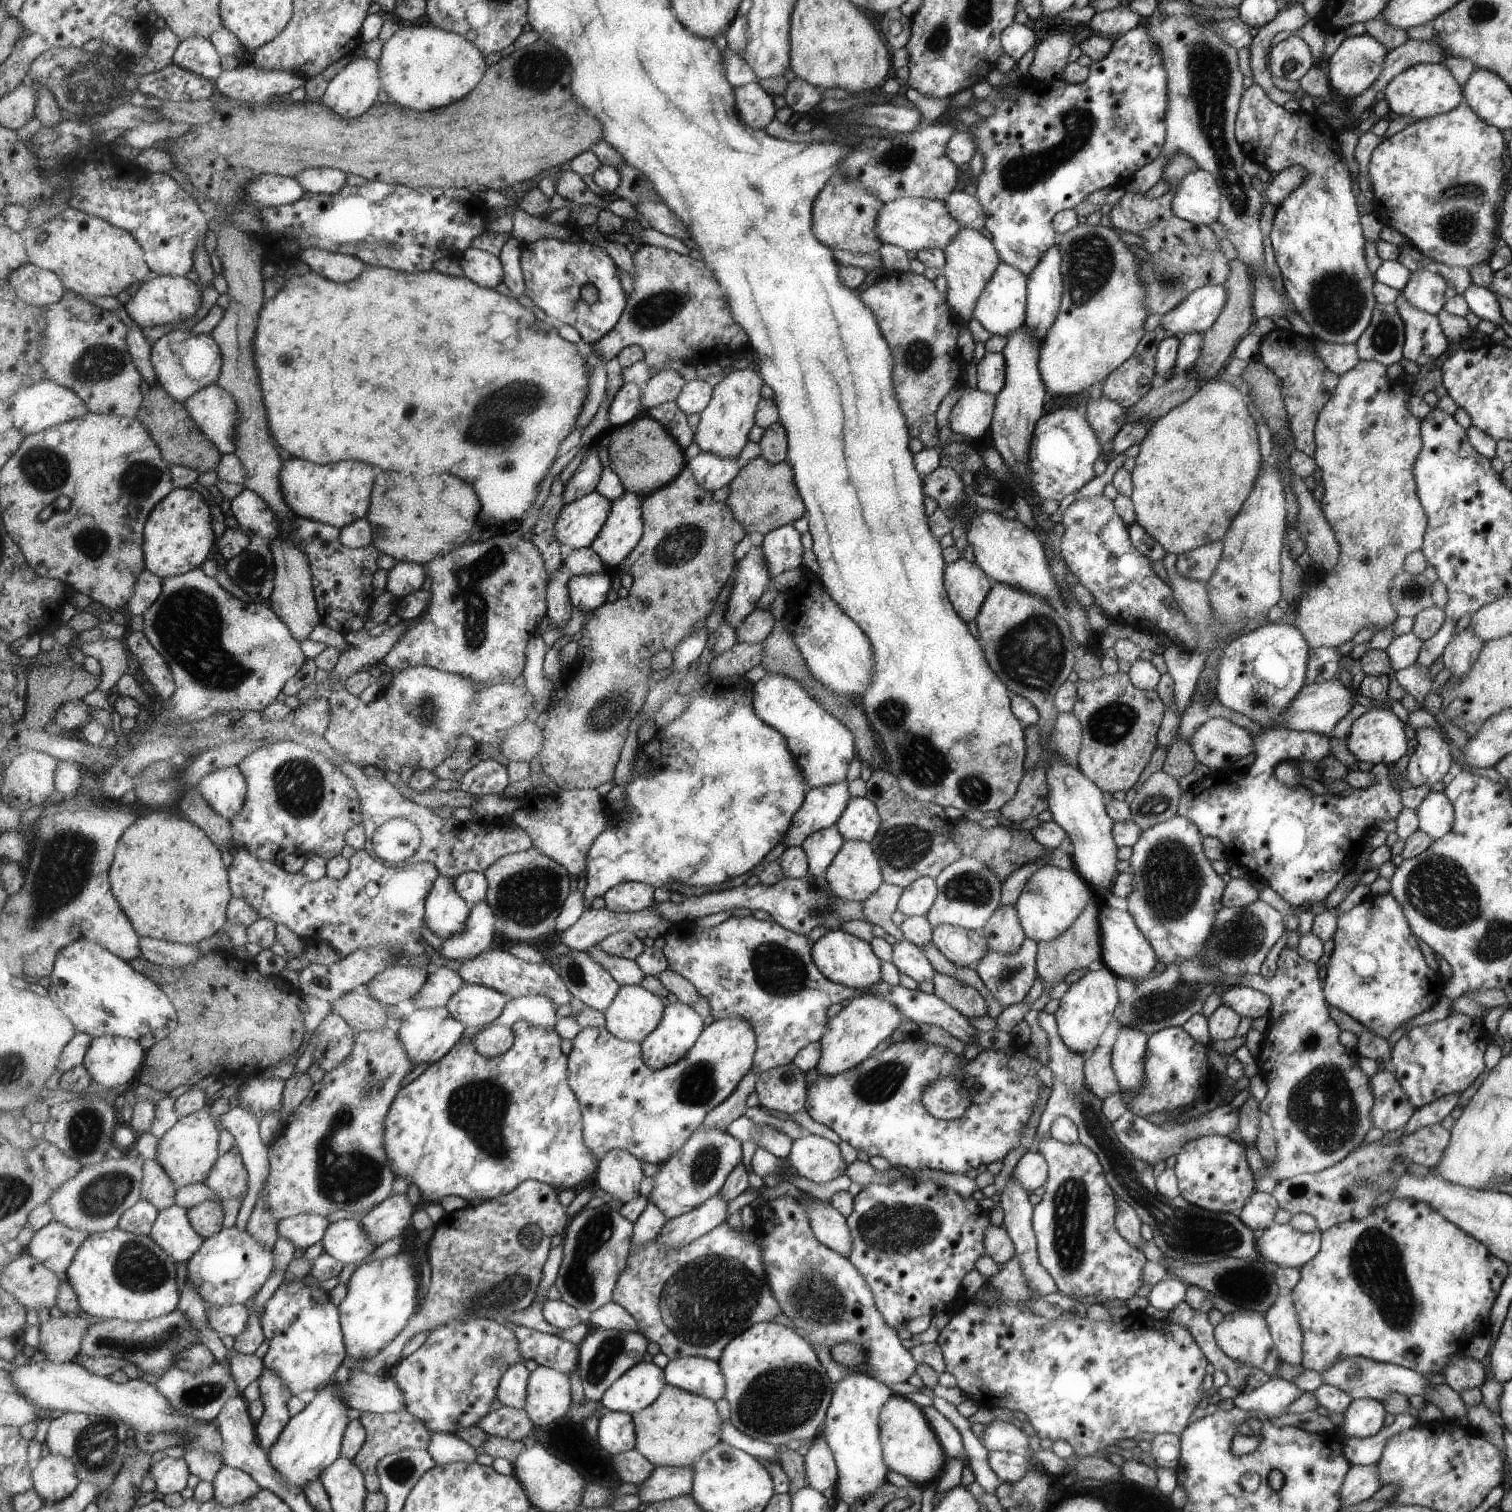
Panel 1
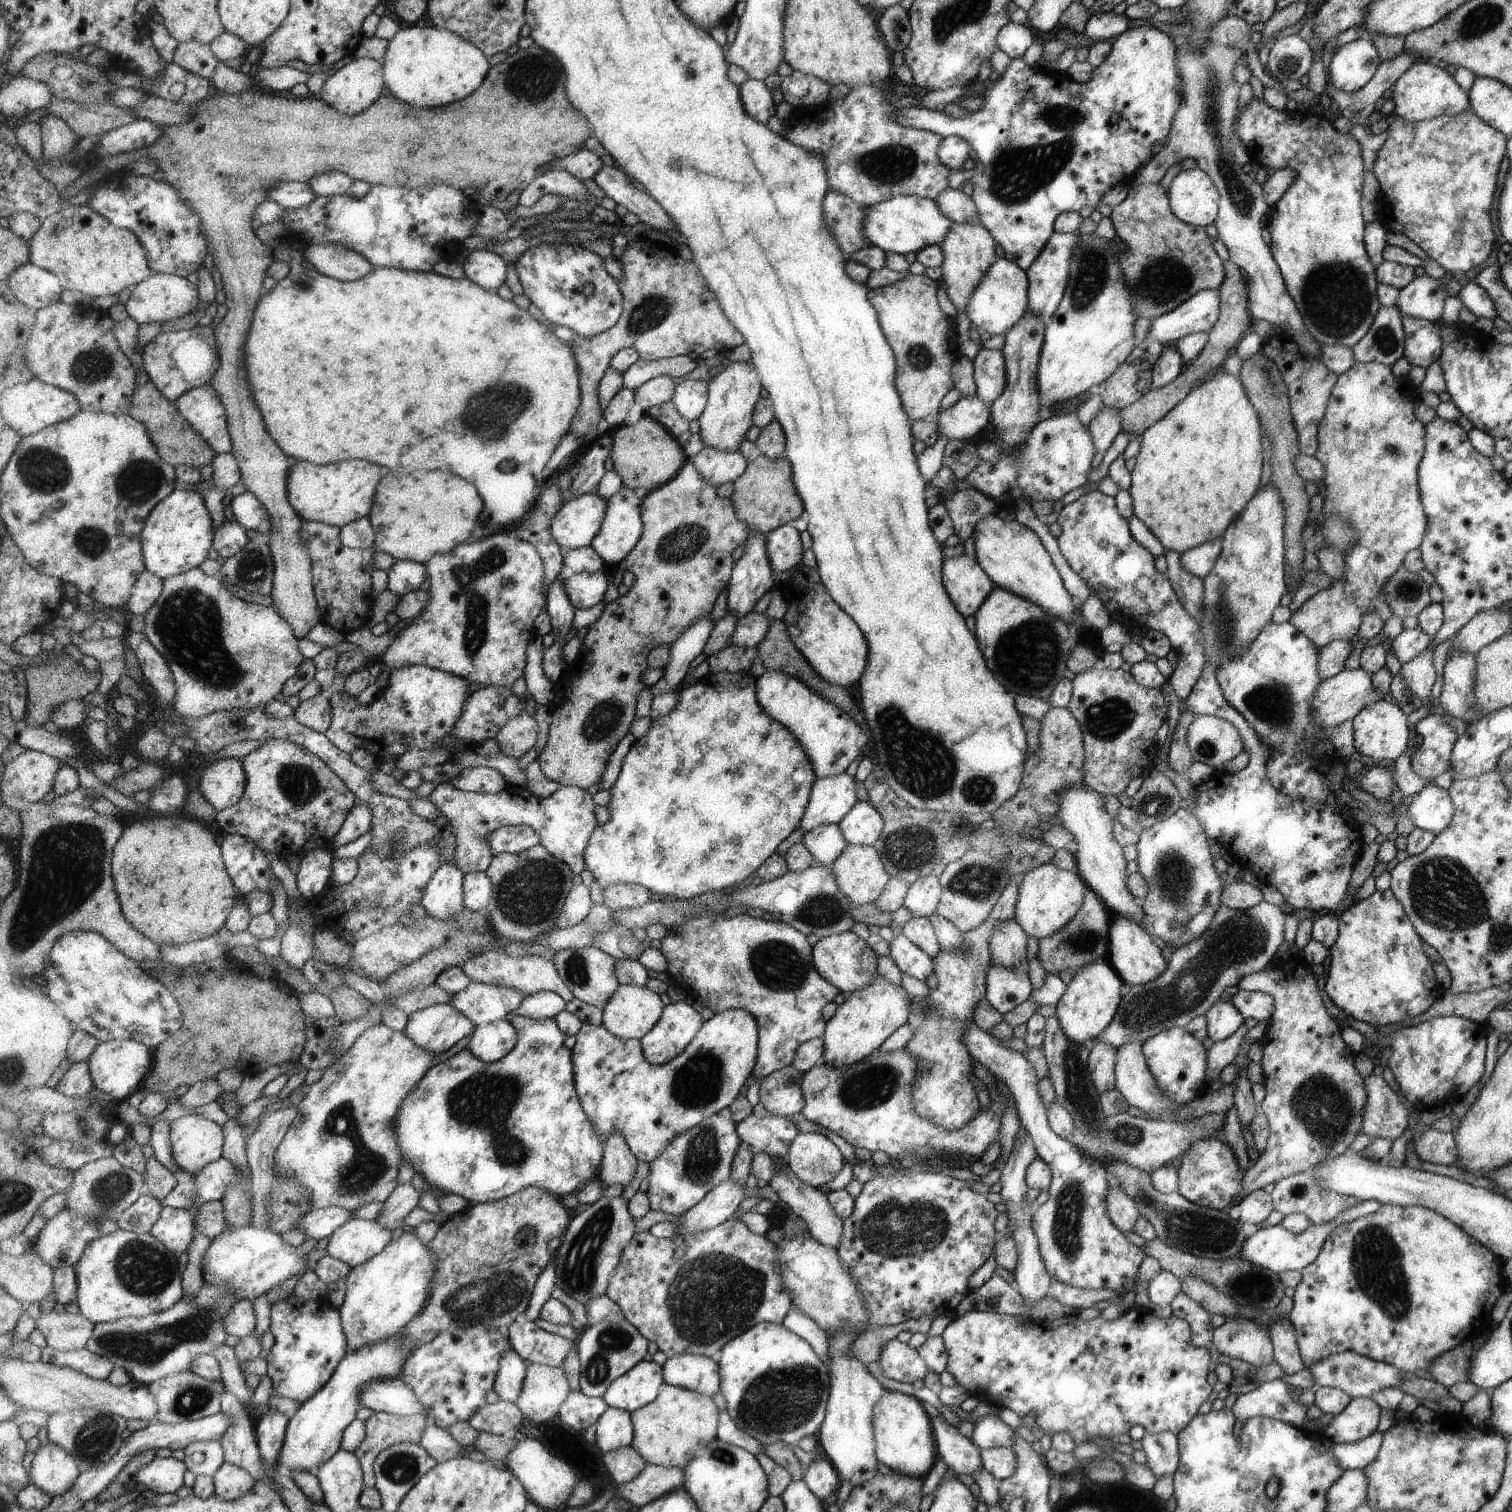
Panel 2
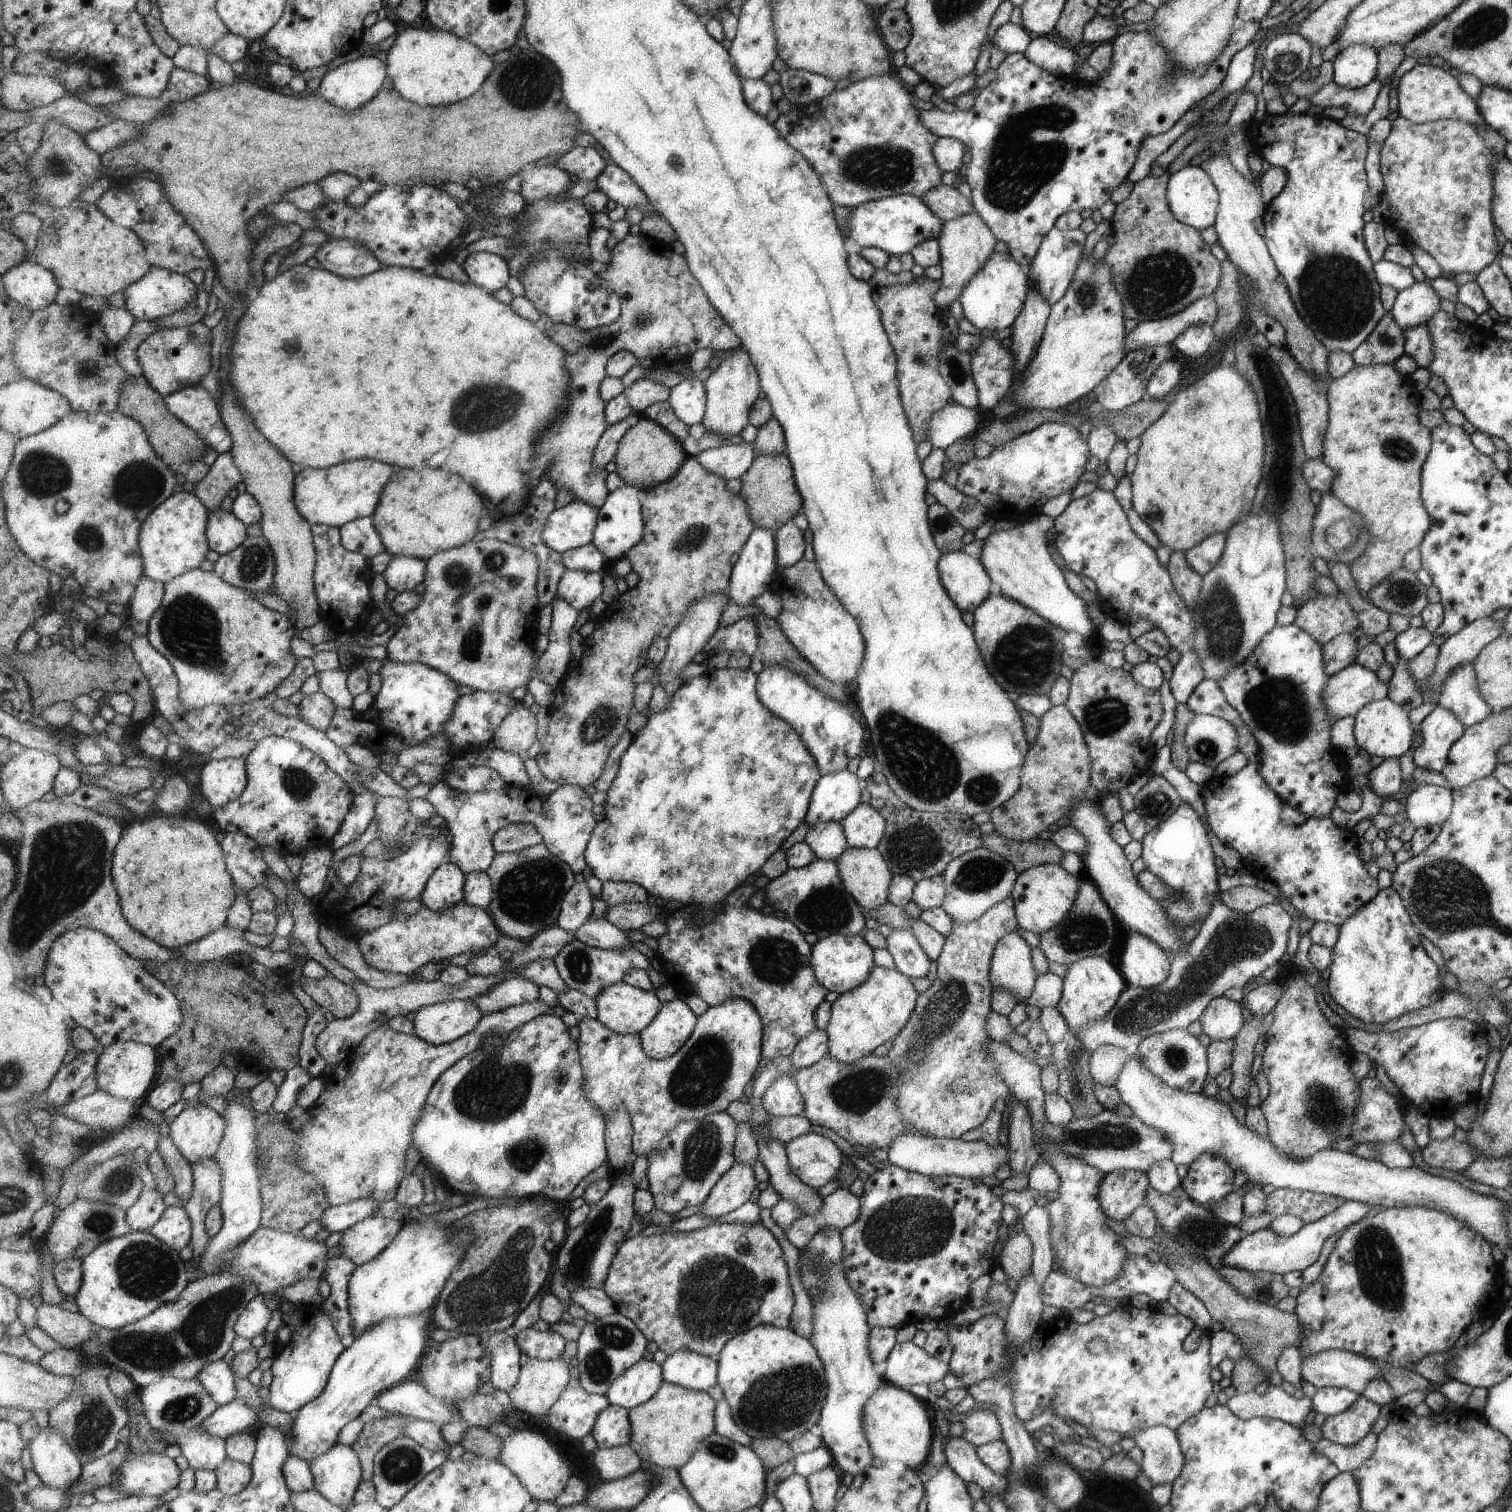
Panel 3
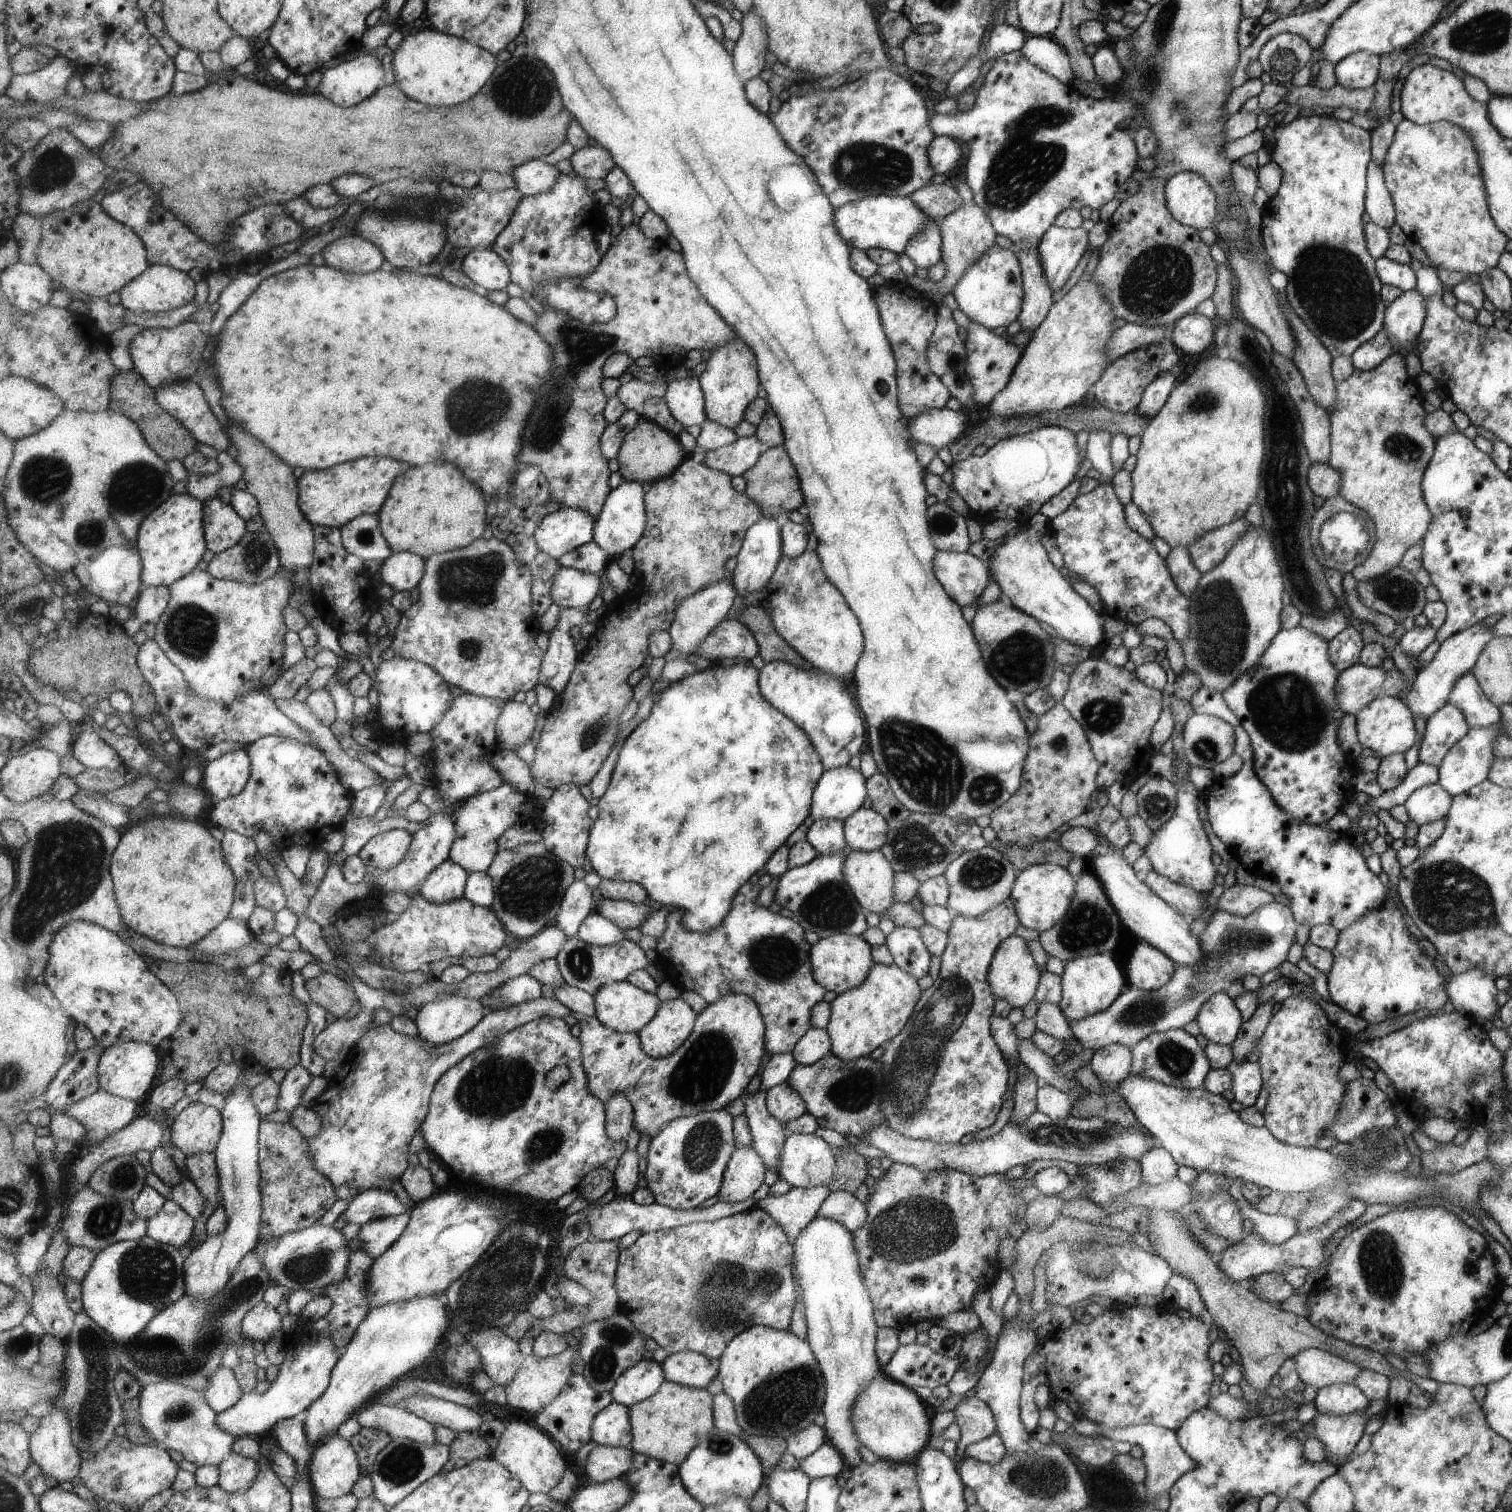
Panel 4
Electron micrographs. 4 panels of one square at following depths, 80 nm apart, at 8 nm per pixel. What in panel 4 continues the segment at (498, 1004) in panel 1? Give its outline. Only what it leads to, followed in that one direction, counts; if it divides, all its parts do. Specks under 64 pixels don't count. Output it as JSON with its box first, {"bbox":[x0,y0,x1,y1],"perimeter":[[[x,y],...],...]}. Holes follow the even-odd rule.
{"bbox":[481,975,543,1010],"perimeter":[[[521,975],[508,980],[490,995],[484,996],[481,1002],[489,1010],[489,1007],[498,1003],[516,1005],[534,1001],[543,997],[542,986],[541,981],[535,980],[533,976]]]}

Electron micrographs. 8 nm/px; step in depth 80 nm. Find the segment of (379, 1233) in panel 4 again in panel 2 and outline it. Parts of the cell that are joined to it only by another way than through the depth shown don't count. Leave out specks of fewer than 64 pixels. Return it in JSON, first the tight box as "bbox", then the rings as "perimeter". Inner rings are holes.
{"bbox":[326,1219,393,1268],"perimeter":[[[349,1219],[333,1231],[326,1250],[354,1268],[383,1252],[391,1238],[393,1231],[375,1219]]]}

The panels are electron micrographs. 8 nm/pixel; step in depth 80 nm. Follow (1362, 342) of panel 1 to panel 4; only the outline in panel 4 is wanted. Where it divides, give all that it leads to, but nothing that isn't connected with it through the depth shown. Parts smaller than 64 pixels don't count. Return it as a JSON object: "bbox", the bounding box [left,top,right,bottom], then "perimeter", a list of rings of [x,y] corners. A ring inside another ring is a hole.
{"bbox":[1349,328,1397,371],"perimeter":[[[1381,328],[1366,343],[1357,347],[1349,356],[1355,369],[1368,371],[1375,368],[1385,357],[1397,353],[1396,348],[1391,344],[1388,332]]]}

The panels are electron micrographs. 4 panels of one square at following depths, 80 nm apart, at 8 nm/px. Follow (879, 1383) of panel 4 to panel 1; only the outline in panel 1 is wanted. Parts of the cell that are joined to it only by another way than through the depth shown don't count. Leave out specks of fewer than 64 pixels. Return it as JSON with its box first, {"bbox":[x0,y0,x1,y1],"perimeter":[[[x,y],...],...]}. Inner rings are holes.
{"bbox":[879,1393,943,1486],"perimeter":[[[893,1393],[880,1411],[879,1422],[884,1463],[887,1464],[889,1470],[902,1474],[909,1481],[917,1485],[925,1486],[925,1482],[933,1480],[935,1474],[943,1466],[943,1448],[937,1436],[934,1435],[934,1431],[932,1431],[930,1423],[928,1423],[926,1416],[922,1413],[920,1406],[915,1405],[909,1400],[905,1400],[899,1394]]]}

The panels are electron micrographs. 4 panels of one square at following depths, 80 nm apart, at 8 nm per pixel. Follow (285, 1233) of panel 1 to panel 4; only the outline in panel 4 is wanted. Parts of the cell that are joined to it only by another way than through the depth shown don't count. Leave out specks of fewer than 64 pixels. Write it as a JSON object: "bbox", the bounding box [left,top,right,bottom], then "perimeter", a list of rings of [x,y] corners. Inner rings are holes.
{"bbox":[343,1187,408,1226],"perimeter":[[[373,1187],[352,1199],[343,1213],[347,1223],[362,1226],[375,1219],[405,1214],[408,1210],[393,1191]]]}

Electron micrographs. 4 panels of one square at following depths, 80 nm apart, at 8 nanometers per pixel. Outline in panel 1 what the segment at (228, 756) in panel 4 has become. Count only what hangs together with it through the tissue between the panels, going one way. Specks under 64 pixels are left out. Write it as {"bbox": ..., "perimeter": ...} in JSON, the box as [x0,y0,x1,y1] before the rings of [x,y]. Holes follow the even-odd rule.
{"bbox":[198,766,248,820],"perimeter":[[[238,766],[219,768],[198,786],[205,800],[227,820],[233,819],[247,800],[248,782]]]}

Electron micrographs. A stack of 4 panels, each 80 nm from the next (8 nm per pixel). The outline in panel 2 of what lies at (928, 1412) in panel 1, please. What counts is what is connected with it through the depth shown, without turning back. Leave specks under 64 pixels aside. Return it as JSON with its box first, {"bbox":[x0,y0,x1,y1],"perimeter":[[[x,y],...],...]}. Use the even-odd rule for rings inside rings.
{"bbox":[931,1417,983,1476],"perimeter":[[[931,1417],[934,1426],[935,1444],[938,1445],[939,1456],[948,1469],[958,1476],[983,1470],[982,1460],[976,1446],[957,1432],[943,1419]]]}

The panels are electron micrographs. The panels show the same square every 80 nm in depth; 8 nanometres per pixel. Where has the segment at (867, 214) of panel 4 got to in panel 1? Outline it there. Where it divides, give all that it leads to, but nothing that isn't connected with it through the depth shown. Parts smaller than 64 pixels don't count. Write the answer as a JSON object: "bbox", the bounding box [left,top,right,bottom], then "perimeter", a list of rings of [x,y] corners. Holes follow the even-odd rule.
{"bbox":[876,197,960,252],"perimeter":[[[905,197],[882,204],[876,219],[876,235],[881,244],[889,244],[905,252],[923,249],[943,250],[951,243],[960,228],[958,221],[950,216],[943,201],[923,197]]]}

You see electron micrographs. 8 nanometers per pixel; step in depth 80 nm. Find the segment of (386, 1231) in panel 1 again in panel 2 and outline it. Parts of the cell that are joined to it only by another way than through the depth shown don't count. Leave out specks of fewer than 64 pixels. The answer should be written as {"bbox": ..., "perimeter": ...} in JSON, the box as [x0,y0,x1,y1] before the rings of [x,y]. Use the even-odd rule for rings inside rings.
{"bbox":[375,1182,421,1230],"perimeter":[[[410,1182],[399,1185],[386,1200],[375,1220],[388,1229],[397,1230],[415,1207],[419,1206],[421,1192],[417,1192]]]}

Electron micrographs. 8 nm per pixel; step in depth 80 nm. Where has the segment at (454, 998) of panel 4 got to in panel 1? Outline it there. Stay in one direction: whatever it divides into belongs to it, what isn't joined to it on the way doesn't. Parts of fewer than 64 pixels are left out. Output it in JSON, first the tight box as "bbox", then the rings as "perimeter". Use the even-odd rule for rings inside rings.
{"bbox":[397,1007,466,1064],"perimeter":[[[447,1007],[438,1009],[417,1009],[404,1017],[397,1029],[399,1038],[414,1064],[437,1063],[445,1058],[457,1041],[463,1036],[466,1024],[455,1018]]]}

